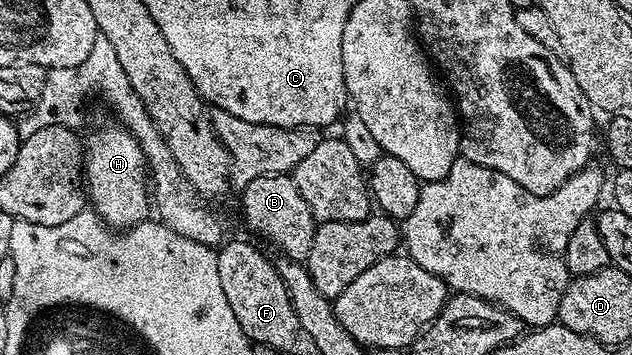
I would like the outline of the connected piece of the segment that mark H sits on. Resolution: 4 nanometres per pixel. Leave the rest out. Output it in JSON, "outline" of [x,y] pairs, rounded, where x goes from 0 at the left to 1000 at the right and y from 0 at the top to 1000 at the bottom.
{"outline":[[[179,352],[138,386],[134,510],[153,603],[171,637],[203,645],[228,625],[239,594],[233,468],[218,397],[195,355]]]}

